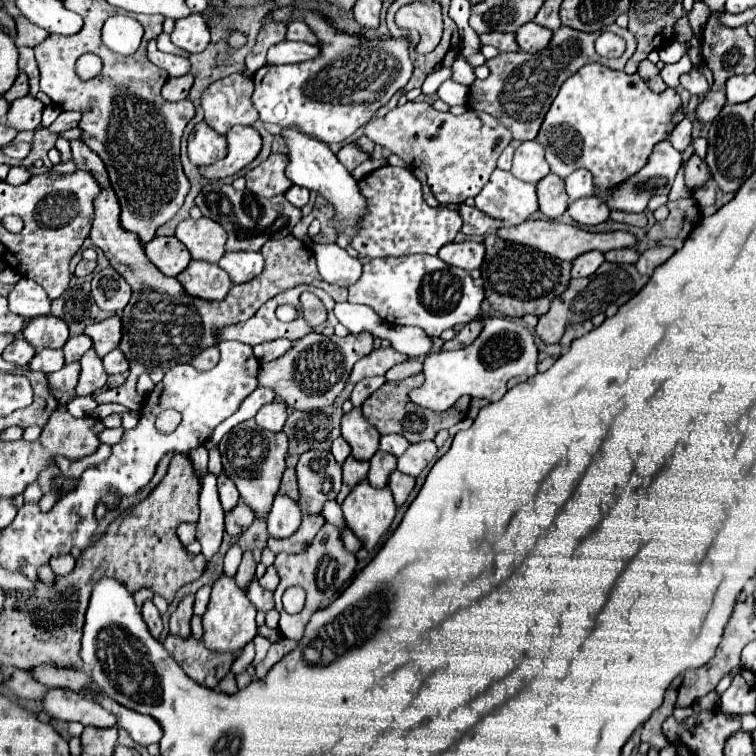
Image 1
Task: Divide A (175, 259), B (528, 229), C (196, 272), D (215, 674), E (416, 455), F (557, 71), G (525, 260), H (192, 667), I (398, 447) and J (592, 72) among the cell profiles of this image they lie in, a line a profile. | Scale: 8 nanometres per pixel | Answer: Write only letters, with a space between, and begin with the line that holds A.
A
B
C
D H
E
F
G
I
J

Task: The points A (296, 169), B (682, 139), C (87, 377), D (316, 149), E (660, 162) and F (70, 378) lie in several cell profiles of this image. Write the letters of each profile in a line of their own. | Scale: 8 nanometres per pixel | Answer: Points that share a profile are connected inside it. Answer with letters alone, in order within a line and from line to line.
A D
B
C
E
F

